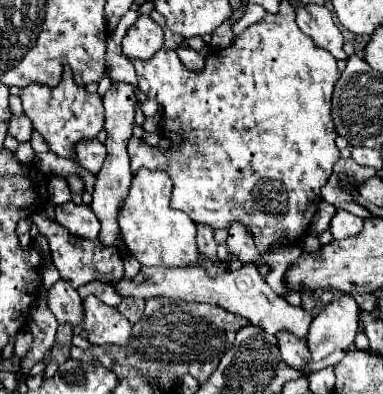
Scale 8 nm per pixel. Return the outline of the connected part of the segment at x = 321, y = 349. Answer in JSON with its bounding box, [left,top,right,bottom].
[301,295,357,373]

